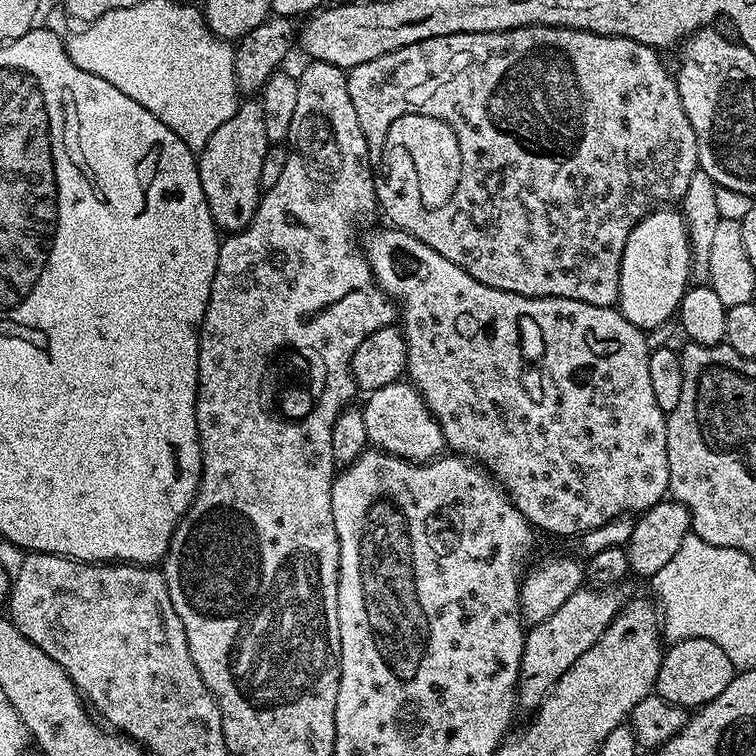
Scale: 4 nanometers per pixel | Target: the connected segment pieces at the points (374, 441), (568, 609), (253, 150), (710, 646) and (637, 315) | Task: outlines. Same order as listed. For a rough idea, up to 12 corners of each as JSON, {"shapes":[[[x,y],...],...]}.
{"shapes":[[[411,383],[367,393],[373,449],[427,464],[444,431]],[[581,586],[527,629],[516,685],[539,708],[625,606],[620,586]],[[256,98],[199,149],[202,194],[221,233],[260,205],[270,143]],[[706,638],[665,651],[654,692],[695,710],[737,671]],[[649,212],[622,250],[618,311],[667,325],[690,287],[683,215]]]}

